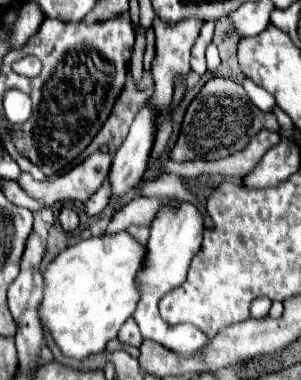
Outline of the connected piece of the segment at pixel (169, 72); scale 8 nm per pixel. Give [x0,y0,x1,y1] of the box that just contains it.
[147,17,203,167]

